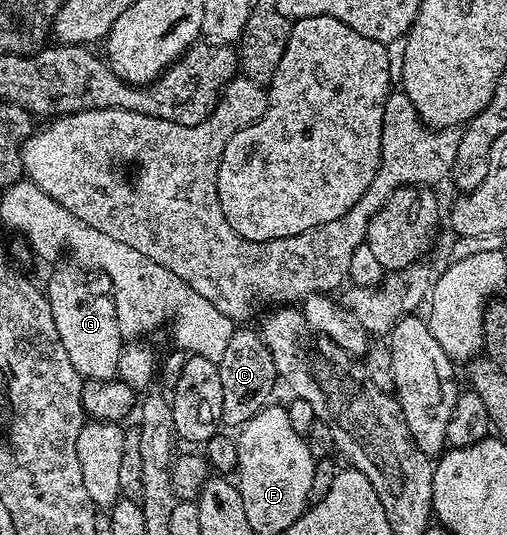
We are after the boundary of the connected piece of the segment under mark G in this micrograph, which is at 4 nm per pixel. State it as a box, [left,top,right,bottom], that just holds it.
[46,268,125,380]

